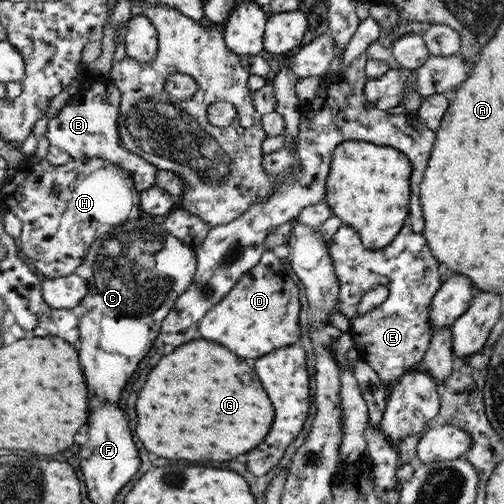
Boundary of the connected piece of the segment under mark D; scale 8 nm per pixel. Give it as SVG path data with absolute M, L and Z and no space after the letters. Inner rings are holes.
M272 249L263 253L264 264L260 264L260 268L252 267L252 272L248 272L244 280L239 280L240 284L236 283L232 292L228 292L228 300L224 300L220 308L212 308L212 312L204 316L204 324L200 324L200 332L204 332L202 338L216 340L244 358L260 358L272 350L296 345L300 338L300 300L296 282Z

